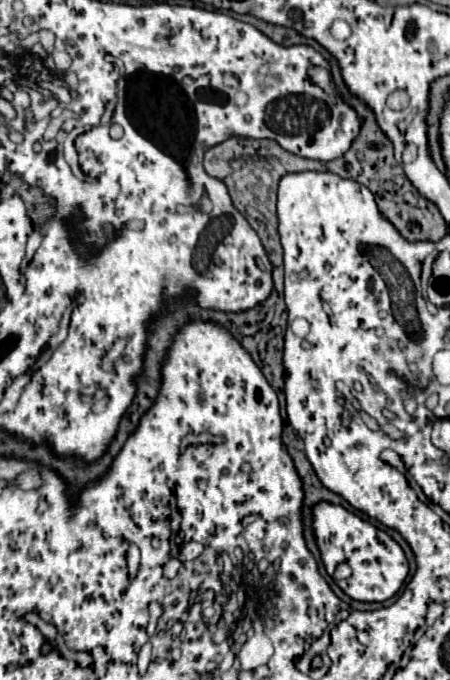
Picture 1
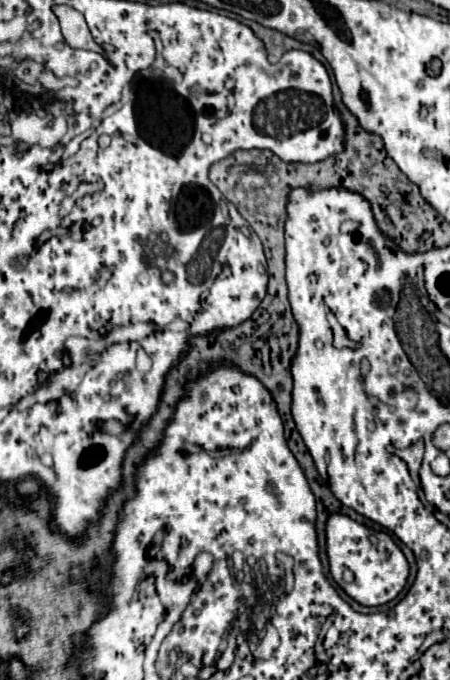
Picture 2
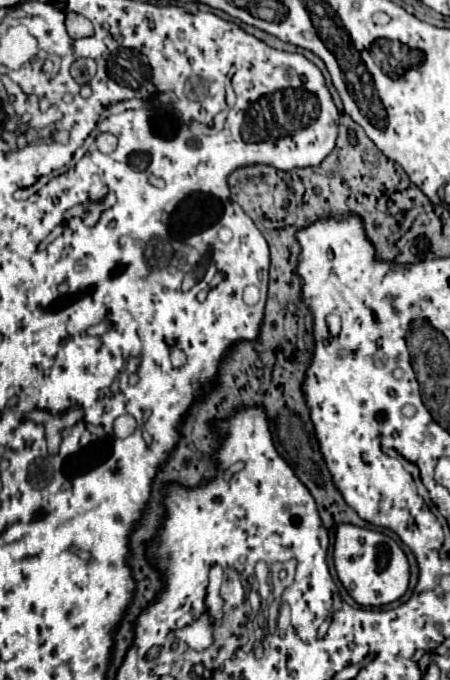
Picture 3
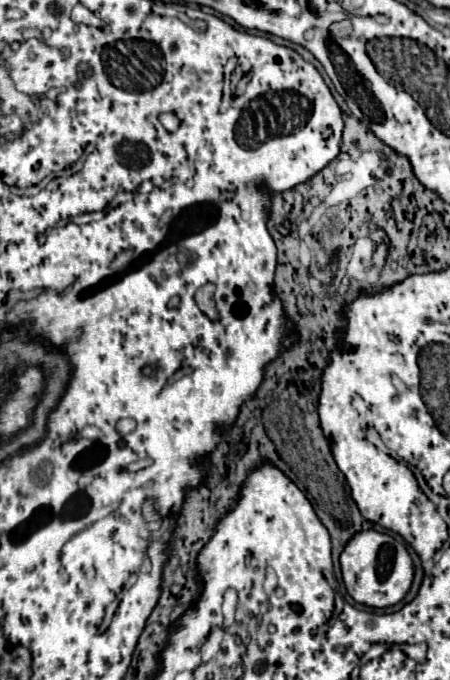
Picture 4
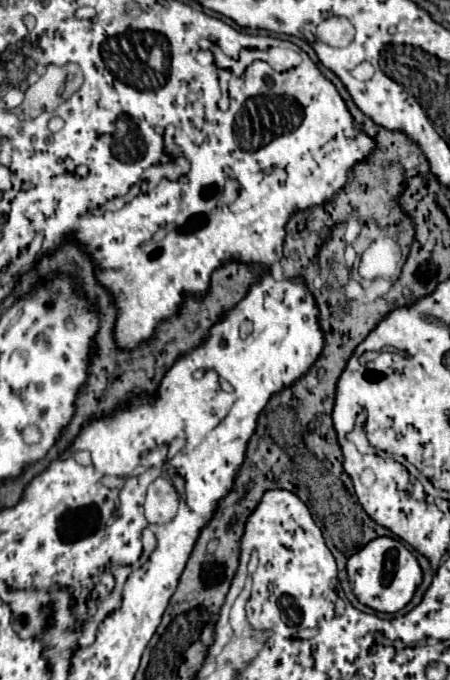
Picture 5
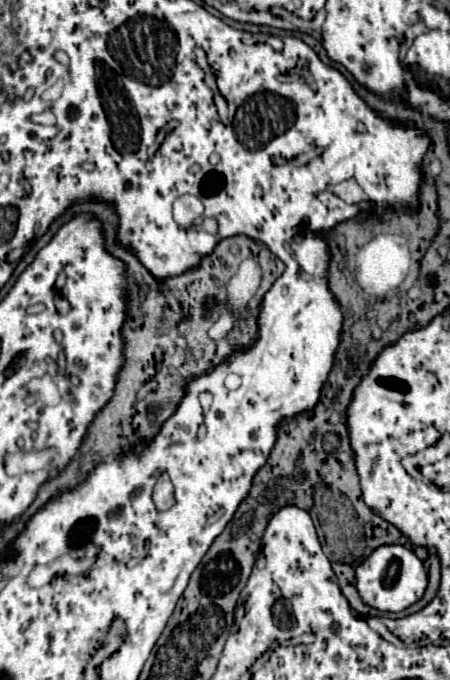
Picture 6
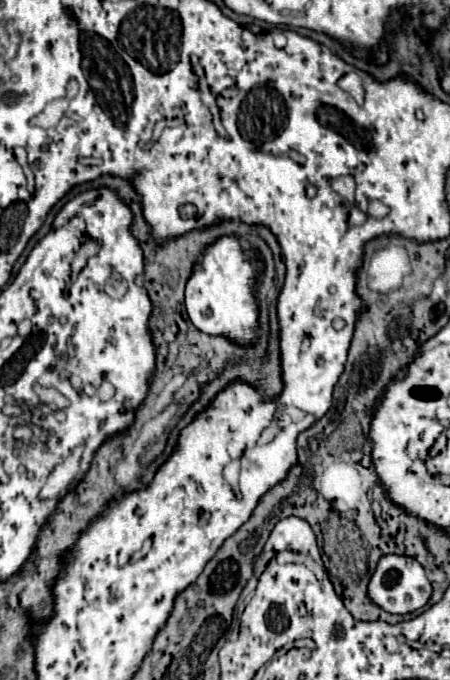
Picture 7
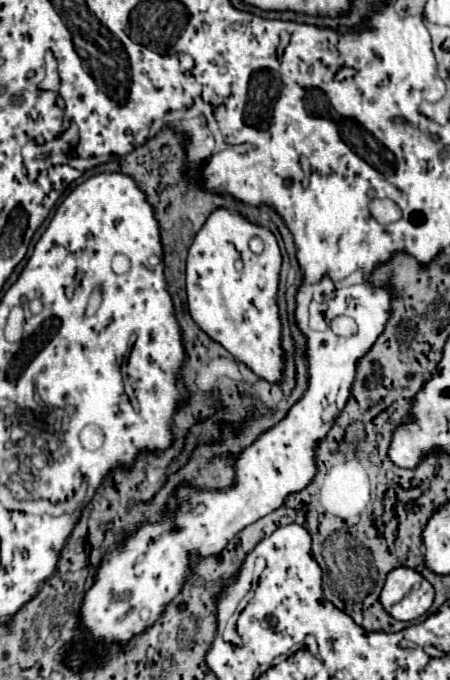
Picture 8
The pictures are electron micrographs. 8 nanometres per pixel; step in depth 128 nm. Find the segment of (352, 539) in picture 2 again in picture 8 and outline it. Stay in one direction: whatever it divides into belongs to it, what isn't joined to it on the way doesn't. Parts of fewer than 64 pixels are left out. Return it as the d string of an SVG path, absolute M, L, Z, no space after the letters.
M400 566L386 576L380 602L396 620L414 620L432 606L434 588L416 570Z

